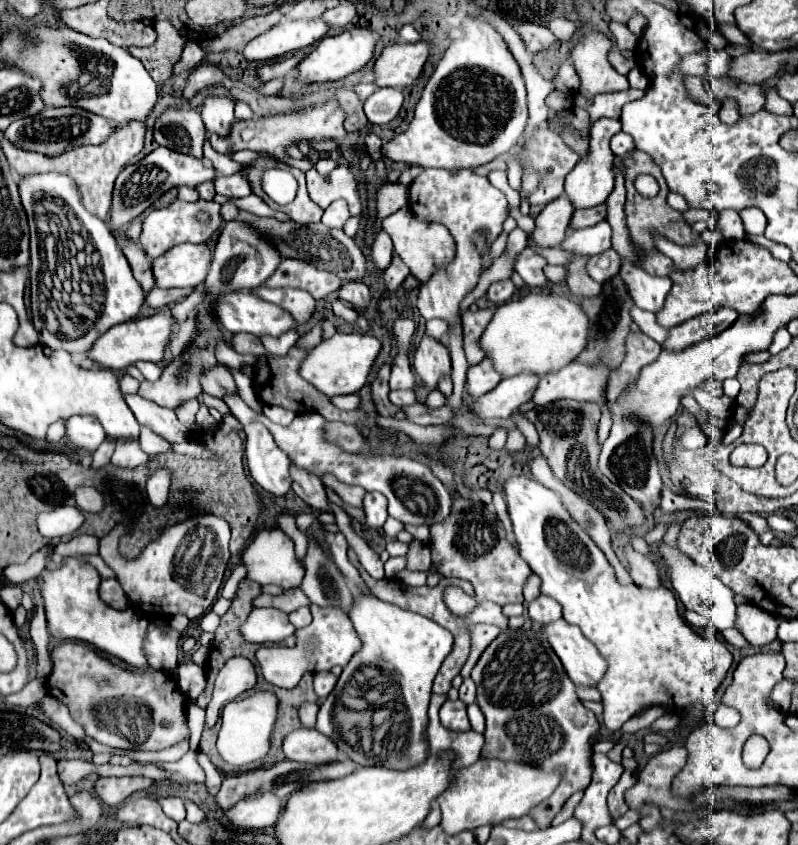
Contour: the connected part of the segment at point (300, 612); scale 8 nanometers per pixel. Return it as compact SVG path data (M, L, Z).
M308 606L300 607L298 610L289 614L289 621L296 629L309 625L312 621L312 615Z

